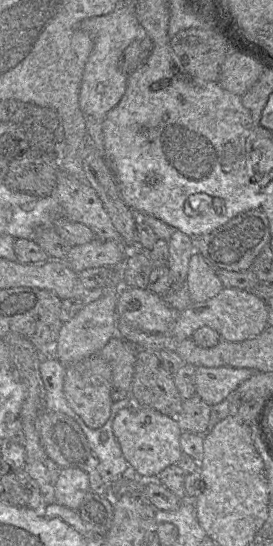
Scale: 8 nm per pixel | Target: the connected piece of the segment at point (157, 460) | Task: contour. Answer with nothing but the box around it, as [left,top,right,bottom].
[112,404,183,480]

